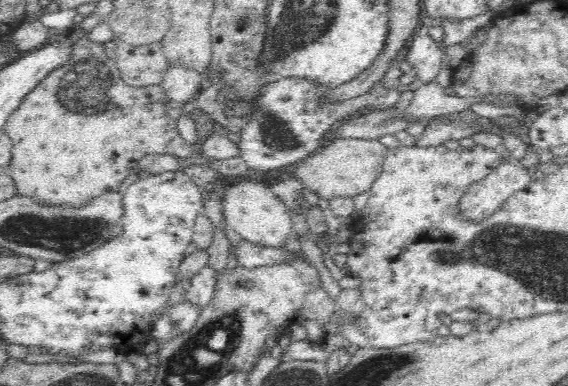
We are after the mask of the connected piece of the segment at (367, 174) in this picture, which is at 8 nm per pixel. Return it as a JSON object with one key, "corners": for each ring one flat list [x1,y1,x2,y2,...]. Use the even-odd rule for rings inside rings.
{"corners":[[336,138,318,148,298,163,294,175,304,187,319,198,328,201,334,197,352,198,370,191,372,183,380,175,386,159,387,148,378,140]]}

